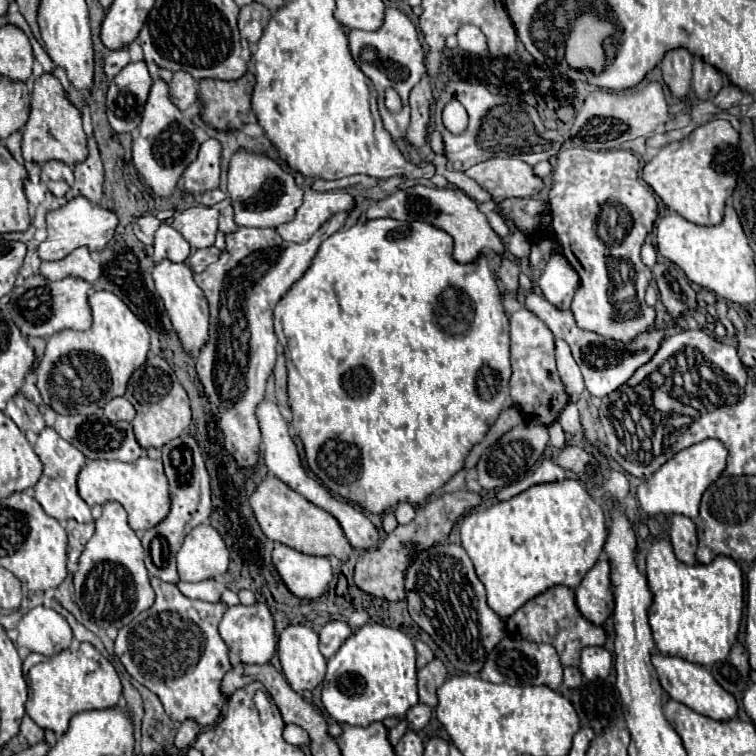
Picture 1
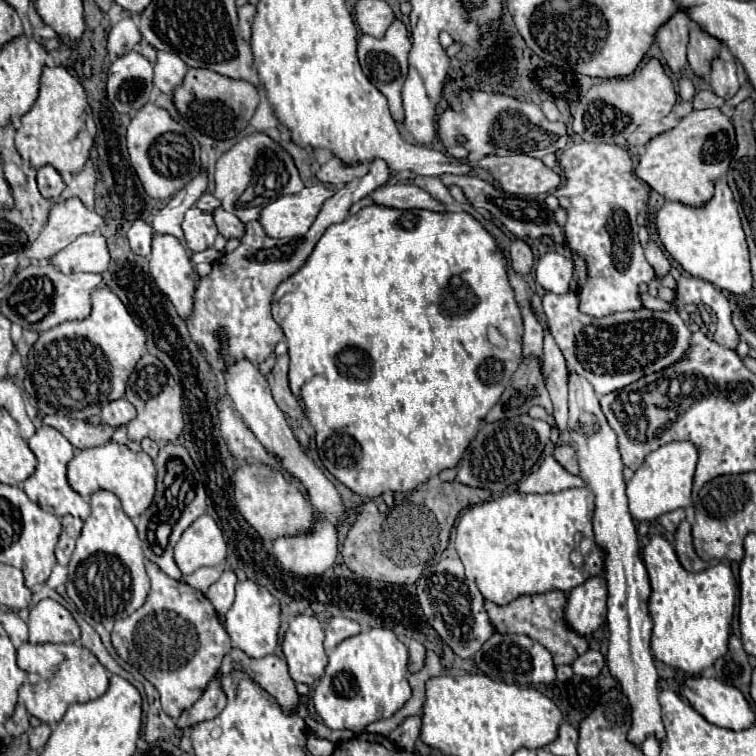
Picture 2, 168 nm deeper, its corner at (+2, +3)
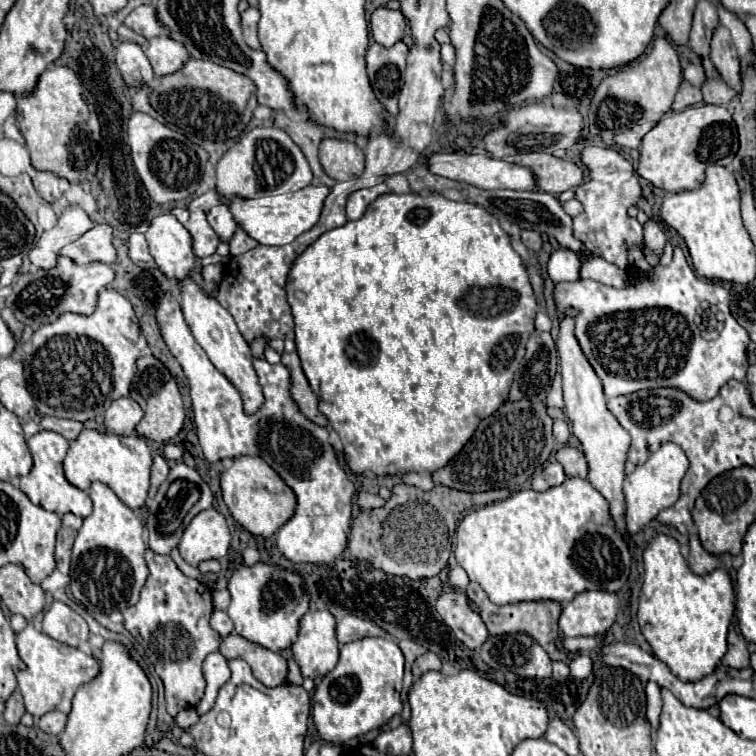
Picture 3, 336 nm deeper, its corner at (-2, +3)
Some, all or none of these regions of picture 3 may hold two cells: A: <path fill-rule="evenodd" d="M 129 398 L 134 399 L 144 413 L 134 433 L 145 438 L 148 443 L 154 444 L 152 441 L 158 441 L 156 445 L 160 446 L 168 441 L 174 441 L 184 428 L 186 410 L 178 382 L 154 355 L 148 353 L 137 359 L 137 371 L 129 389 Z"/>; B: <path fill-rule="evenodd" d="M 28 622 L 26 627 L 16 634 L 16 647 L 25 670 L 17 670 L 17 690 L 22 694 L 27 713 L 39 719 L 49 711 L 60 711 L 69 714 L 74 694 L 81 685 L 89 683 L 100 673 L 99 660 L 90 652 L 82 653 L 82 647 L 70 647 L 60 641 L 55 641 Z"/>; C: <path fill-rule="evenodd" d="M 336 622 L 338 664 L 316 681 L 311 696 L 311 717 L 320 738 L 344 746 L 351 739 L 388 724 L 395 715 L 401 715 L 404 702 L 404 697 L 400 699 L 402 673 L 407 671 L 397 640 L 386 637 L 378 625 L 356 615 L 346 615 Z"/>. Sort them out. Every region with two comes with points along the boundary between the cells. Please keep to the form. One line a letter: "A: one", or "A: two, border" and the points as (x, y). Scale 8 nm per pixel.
A: one
B: one
C: two, border (385, 636), (366, 636), (354, 641), (345, 642), (339, 646)

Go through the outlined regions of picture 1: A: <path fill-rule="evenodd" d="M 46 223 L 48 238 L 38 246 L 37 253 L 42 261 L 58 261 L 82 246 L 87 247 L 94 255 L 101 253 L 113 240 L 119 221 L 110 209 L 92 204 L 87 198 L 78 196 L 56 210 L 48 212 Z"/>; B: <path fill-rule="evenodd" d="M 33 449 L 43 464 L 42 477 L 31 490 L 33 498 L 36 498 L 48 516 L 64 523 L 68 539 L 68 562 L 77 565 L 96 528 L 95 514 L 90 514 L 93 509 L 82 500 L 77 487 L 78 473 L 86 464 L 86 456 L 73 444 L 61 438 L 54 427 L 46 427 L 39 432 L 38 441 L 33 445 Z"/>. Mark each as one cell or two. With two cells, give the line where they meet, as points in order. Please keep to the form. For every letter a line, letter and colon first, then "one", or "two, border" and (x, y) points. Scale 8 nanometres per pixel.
A: one
B: two, border (93, 520), (79, 522), (68, 518), (63, 522)

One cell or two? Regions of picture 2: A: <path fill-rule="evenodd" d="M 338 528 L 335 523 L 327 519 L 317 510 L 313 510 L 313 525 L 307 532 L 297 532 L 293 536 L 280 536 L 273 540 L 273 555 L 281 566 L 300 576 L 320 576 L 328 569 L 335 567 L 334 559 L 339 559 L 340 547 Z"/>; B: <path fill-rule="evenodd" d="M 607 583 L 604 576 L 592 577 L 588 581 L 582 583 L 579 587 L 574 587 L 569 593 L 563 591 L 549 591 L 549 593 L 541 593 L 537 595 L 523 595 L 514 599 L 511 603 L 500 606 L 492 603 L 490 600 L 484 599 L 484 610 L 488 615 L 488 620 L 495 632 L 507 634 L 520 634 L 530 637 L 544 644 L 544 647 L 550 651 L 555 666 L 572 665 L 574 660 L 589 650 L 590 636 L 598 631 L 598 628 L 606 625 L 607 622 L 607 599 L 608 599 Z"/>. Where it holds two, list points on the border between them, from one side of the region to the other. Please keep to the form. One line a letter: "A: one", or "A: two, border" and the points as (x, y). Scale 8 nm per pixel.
A: one
B: two, border (567, 594), (562, 610), (563, 620), (571, 630), (587, 638)

